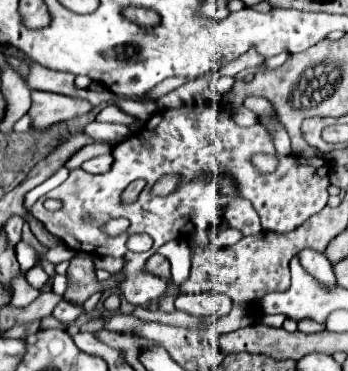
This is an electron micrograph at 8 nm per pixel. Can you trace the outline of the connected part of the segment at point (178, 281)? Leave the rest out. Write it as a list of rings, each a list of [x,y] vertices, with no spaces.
[[[169,241],[157,253],[165,255],[171,263],[171,281],[175,285],[183,285],[189,277],[189,263],[191,263],[191,249],[185,241]]]

